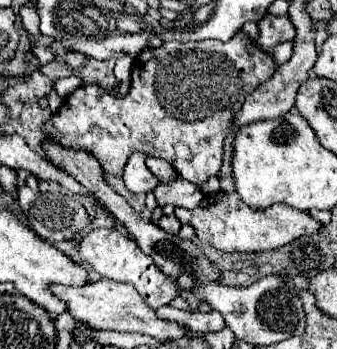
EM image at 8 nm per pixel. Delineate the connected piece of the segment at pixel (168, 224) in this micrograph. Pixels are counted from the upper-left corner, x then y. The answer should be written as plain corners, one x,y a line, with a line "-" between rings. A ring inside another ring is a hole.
172,214
172,216
162,216
160,220
158,220
158,226
164,230
164,232
168,232
168,234
178,234
178,230
180,230
180,220

